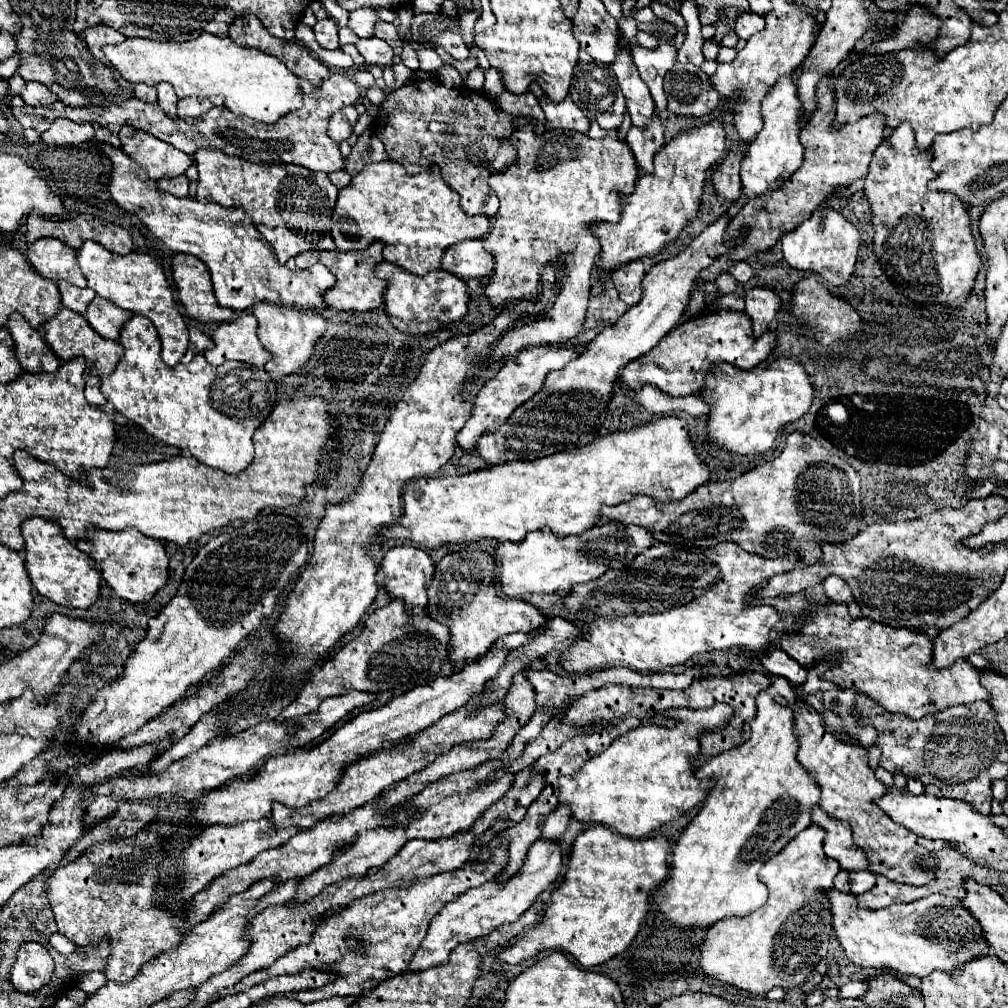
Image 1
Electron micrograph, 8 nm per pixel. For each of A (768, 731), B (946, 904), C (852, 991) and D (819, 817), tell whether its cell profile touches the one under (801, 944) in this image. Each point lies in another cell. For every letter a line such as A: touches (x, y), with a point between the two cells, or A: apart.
A: touches (762, 882)
B: touches (829, 907)
C: apart
D: touches (822, 845)

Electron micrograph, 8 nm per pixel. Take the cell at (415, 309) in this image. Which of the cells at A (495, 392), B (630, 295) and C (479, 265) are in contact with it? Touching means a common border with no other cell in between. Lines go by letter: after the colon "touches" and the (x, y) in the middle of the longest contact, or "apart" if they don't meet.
A: apart
B: apart
C: touches (453, 274)

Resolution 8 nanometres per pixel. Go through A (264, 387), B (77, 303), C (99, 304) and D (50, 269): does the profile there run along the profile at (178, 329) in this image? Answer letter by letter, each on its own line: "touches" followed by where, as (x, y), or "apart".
A: touches (158, 338)
B: touches (92, 290)
C: touches (115, 304)
D: touches (80, 269)

